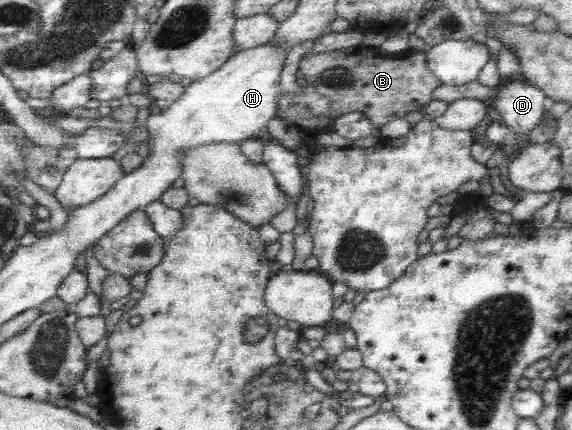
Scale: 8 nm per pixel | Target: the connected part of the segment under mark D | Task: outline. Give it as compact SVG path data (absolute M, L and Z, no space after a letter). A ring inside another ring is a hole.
M514 79L500 84L494 100L494 108L500 113L502 123L516 135L535 135L541 126L542 117L545 115L545 96L526 79Z

